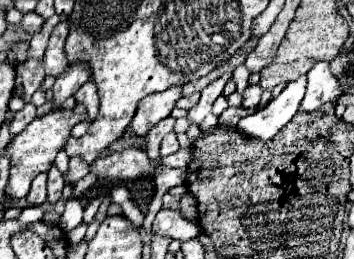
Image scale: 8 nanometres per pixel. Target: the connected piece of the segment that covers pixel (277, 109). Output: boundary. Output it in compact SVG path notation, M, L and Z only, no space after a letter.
M300 77L292 83L288 83L278 97L274 97L264 109L258 109L256 113L240 119L238 131L258 139L262 143L270 141L298 111L300 99L306 91L306 77Z

